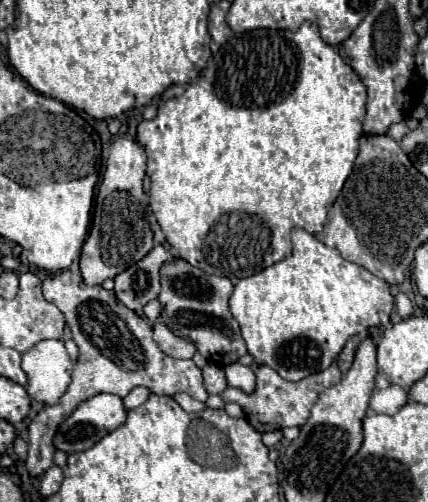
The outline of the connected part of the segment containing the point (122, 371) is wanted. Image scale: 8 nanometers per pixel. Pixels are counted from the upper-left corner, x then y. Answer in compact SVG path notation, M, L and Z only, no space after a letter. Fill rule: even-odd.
M63 270L43 280L43 296L65 314L67 326L73 332L73 340L79 346L79 360L73 370L73 380L67 392L61 396L59 404L43 406L29 424L29 454L25 464L31 476L39 476L53 466L53 436L59 424L67 420L67 416L71 416L71 412L81 402L99 392L109 392L123 398L133 388L147 386L153 394L175 396L179 392L187 392L195 400L207 400L209 394L203 386L203 376L195 362L167 356L153 340L149 322L119 302L113 290L105 290L103 286L87 286L81 280L81 274Z

